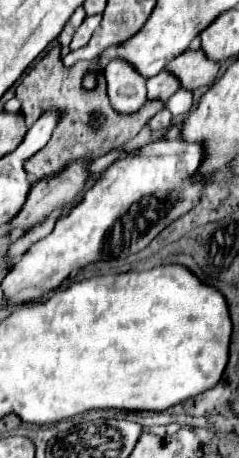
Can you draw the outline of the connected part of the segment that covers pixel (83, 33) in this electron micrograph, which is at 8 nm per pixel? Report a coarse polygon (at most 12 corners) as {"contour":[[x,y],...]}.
{"contour":[[88,16],[76,30],[70,50],[88,44],[102,16]]}

